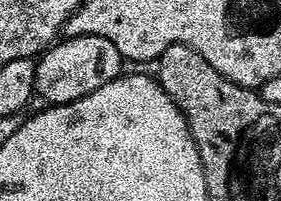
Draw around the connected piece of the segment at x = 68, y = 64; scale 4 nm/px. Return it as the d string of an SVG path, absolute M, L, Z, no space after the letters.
M72 35L59 38L50 44L34 64L34 89L50 104L71 103L80 97L90 95L92 89L108 85L124 71L124 60L116 45L104 37L95 35Z

